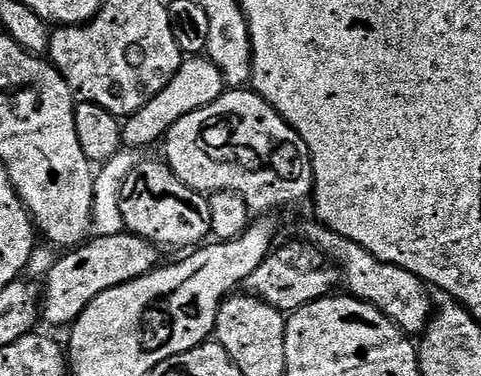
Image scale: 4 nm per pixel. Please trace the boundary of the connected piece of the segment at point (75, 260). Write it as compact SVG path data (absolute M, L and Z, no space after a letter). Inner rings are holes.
M130 231L122 232L107 233L104 237L92 236L82 245L64 252L67 254L48 271L47 285L45 281L45 288L41 293L41 317L44 322L48 321L51 325L70 327L85 311L85 307L89 303L93 303L93 299L97 299L97 295L109 291L113 287L121 287L133 279L141 279L146 273L151 273L160 268L159 252L161 252L161 249L156 242L148 241L145 237L138 237Z

